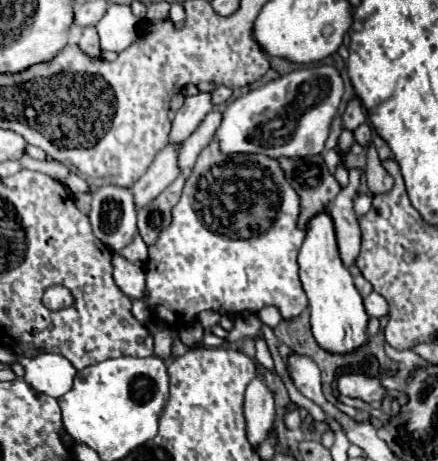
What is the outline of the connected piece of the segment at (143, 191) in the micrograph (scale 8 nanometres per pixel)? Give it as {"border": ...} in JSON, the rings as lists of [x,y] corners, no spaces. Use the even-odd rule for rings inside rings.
{"border":[[[168,143],[152,161],[148,171],[134,183],[132,193],[138,207],[148,205],[154,197],[158,197],[178,175],[180,167],[176,165],[176,157],[180,153],[180,145]]]}

